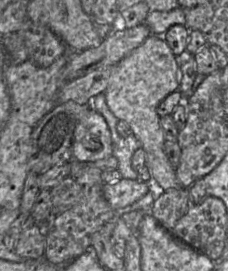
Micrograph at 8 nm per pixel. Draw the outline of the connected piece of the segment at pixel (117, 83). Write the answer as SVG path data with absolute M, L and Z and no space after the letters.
M150 35L140 46L112 67L107 88L104 91L109 110L118 120L124 121L129 125L132 134L141 143L141 148L146 153L146 167L150 171L151 182L158 191L182 188L176 176L176 169L171 166L164 152L165 139L160 125L161 117L157 113L158 105L170 93L178 90L179 64L180 59L174 55L164 38L162 36Z

